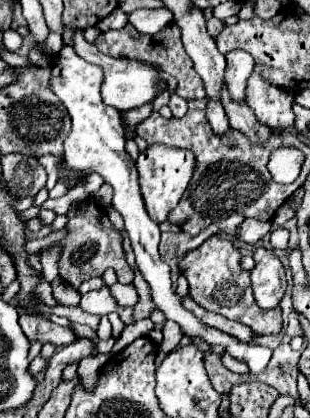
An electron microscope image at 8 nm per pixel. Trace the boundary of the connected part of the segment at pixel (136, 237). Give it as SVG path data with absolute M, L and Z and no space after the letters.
M69 44L63 46L63 50L57 54L57 58L51 64L51 90L57 94L57 98L67 108L73 126L71 126L69 136L63 142L65 178L61 178L49 190L49 198L59 198L59 196L67 194L69 192L67 180L71 176L77 176L77 178L85 178L89 174L103 176L103 180L107 184L111 184L113 190L115 190L113 208L125 220L125 230L127 230L127 234L131 238L131 248L133 248L135 258L137 258L137 268L141 270L143 278L147 280L147 284L151 288L153 302L165 314L165 318L177 322L181 326L183 334L187 334L191 340L199 338L199 340L203 340L203 342L207 342L211 346L215 346L215 344L221 346L227 354L231 354L233 358L245 362L249 366L251 374L263 372L267 368L267 364L271 362L271 348L257 346L257 344L247 344L247 342L241 342L241 340L225 334L223 330L217 330L213 326L205 326L201 320L197 320L197 316L193 312L189 312L181 304L181 298L173 292L169 264L161 260L161 254L157 250L159 248L161 230L147 214L147 208L145 208L145 202L143 202L143 196L141 196L137 164L129 156L129 152L125 150L125 130L121 126L121 114L119 114L119 110L103 104L101 92L99 92L101 82L103 82L103 70L99 66L95 66L95 64L85 62L83 58L77 58L75 50Z

